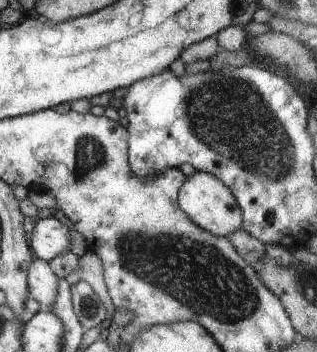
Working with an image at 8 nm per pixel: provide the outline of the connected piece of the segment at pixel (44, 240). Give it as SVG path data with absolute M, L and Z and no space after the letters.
M58 214L48 219L40 219L35 223L33 233L30 234L29 247L34 258L43 261L51 261L59 253L71 251L69 224Z

